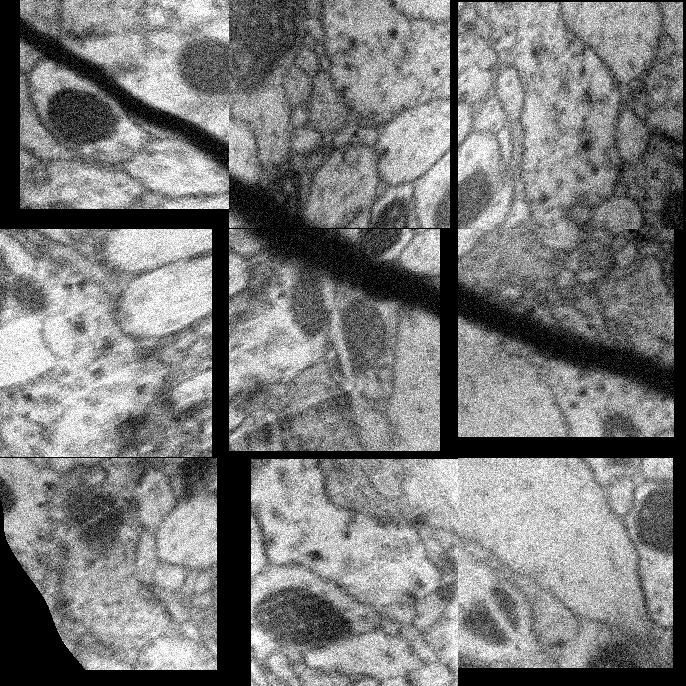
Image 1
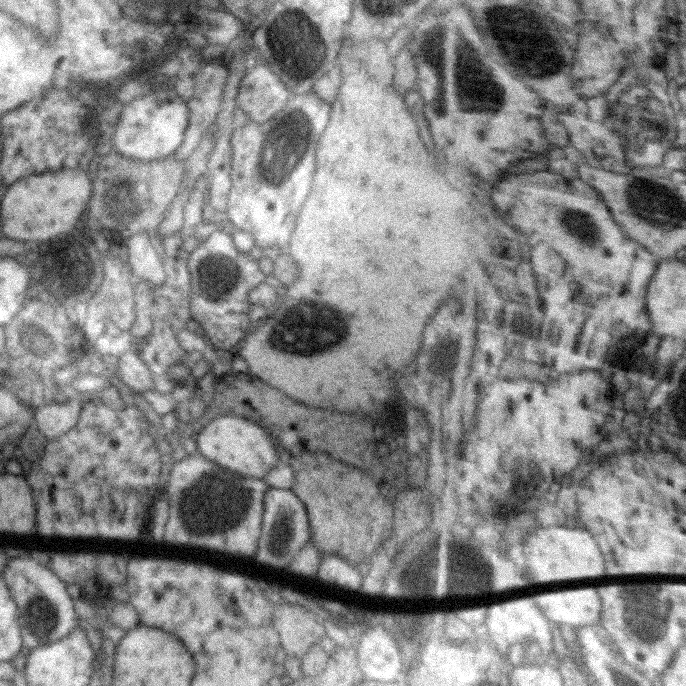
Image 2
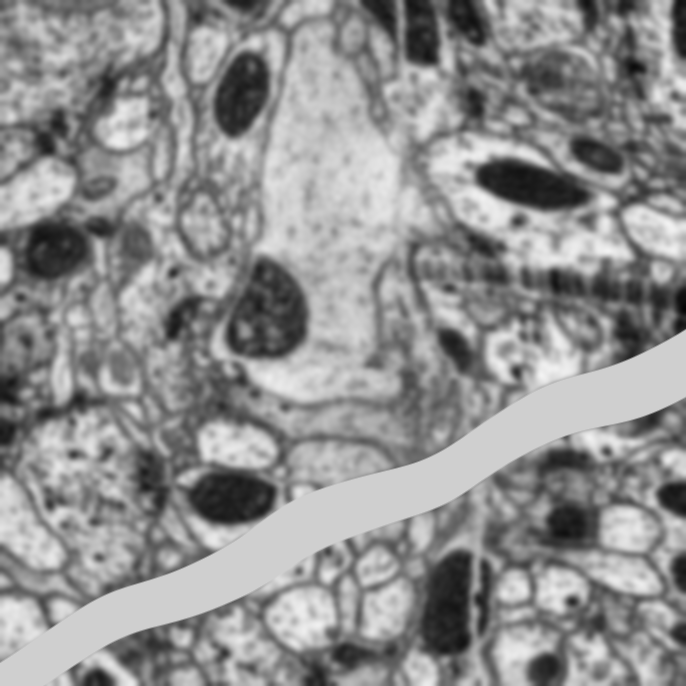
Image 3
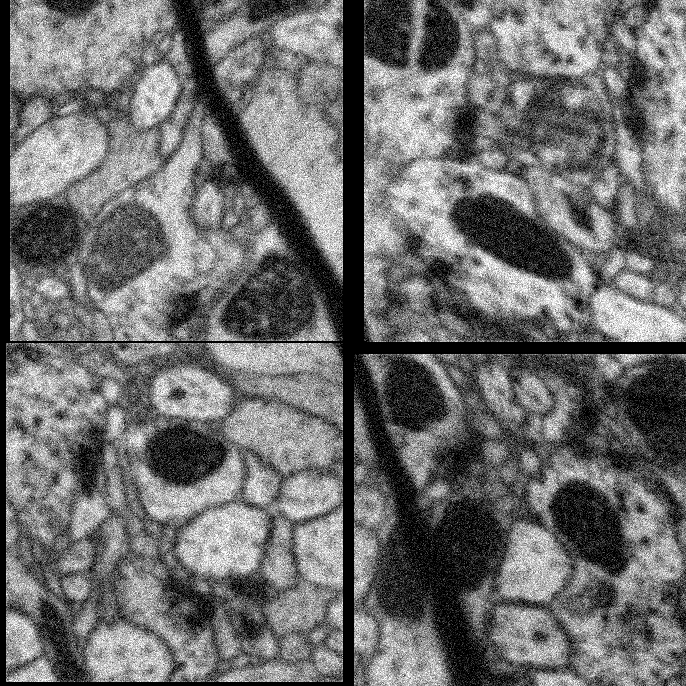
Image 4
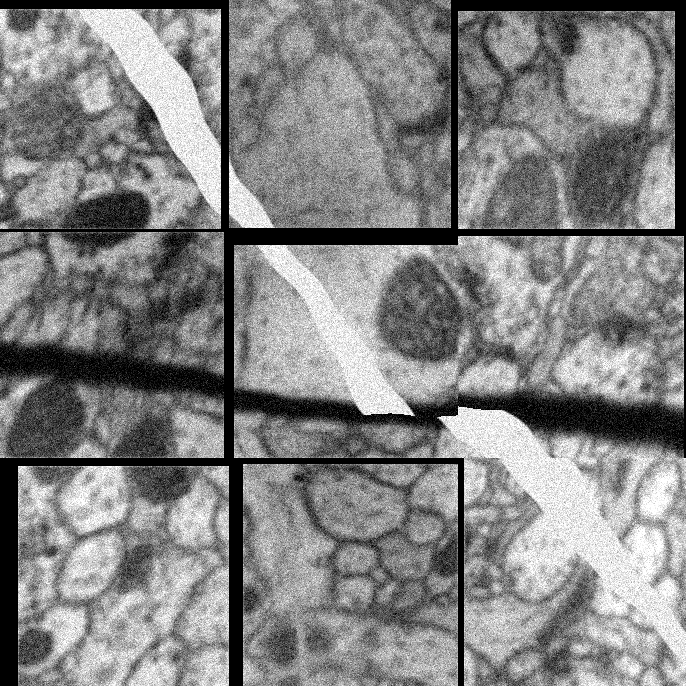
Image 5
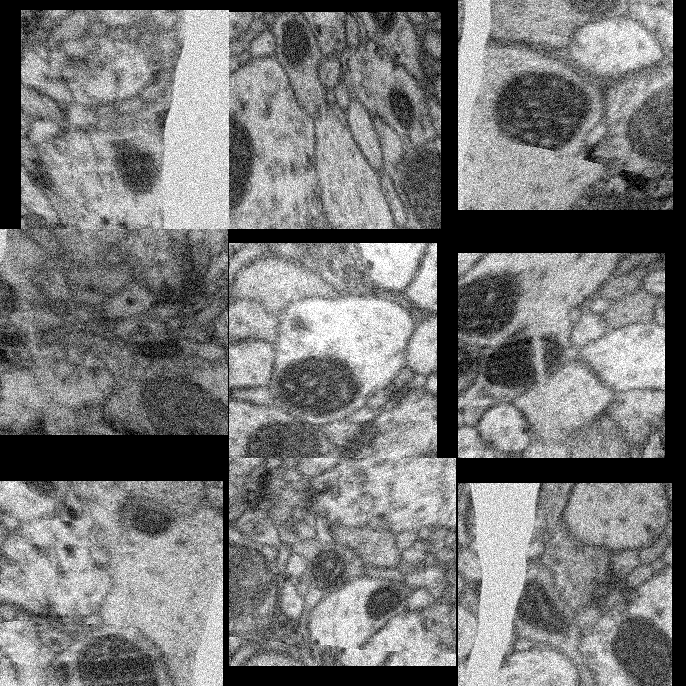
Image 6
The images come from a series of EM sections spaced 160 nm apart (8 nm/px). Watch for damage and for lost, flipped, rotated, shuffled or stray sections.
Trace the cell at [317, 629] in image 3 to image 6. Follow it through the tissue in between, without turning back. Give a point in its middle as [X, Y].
[636, 355]

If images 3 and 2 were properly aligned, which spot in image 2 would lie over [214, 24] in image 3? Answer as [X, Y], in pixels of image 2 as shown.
[278, 68]

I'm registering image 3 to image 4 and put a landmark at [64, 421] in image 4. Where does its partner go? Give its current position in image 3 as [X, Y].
[108, 467]

